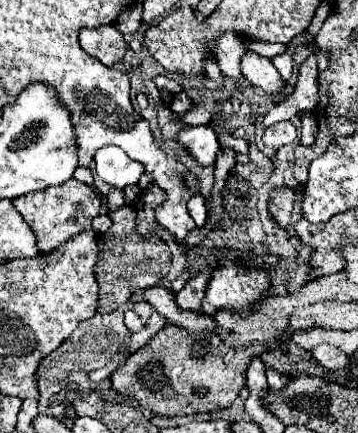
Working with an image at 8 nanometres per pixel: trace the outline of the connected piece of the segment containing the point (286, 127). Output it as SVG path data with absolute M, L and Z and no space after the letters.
M282 121L282 123L276 123L276 125L268 127L268 129L264 131L262 141L264 141L266 147L276 147L276 149L278 149L278 147L282 147L282 145L292 143L296 137L298 137L296 127L294 127L290 121Z

